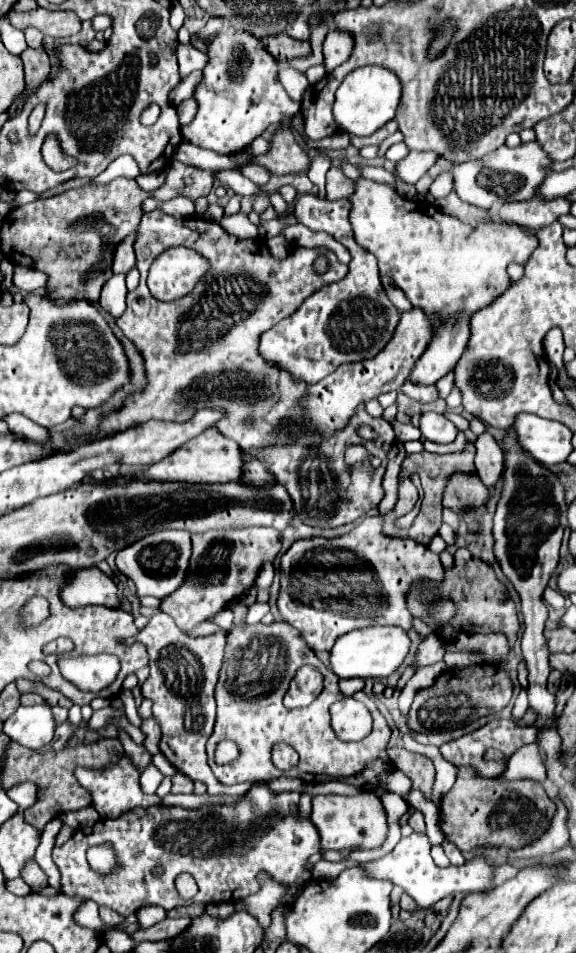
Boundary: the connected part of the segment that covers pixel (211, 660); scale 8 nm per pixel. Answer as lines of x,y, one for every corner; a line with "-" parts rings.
156,613
150,623
132,637
132,643
142,643
150,655
150,677
142,683
142,697
152,701
152,715
162,727
160,751
164,757
190,779
200,779
208,785
210,795
240,795
246,793
252,783
238,787
224,787
212,773
206,761
206,741
212,735
216,703
214,687
224,659
226,635
216,633
210,637
188,637
180,633
172,617

